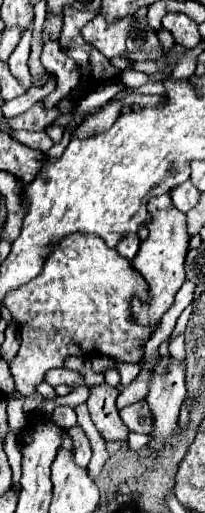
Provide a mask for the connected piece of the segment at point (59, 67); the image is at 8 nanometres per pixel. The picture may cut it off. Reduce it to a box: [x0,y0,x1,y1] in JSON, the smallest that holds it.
[40,42,78,108]

